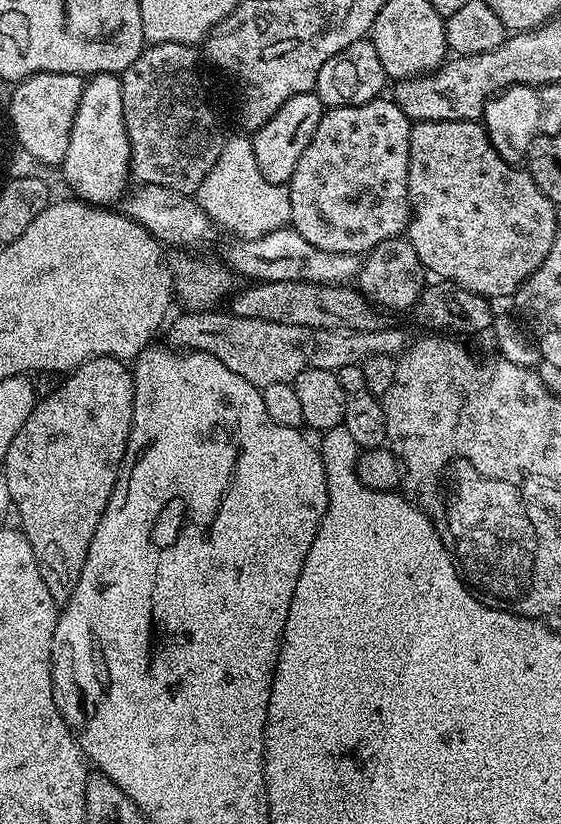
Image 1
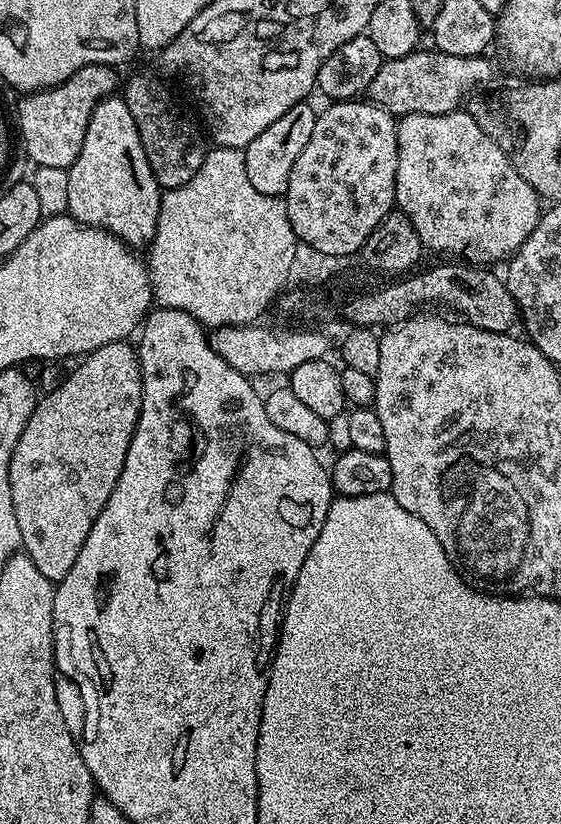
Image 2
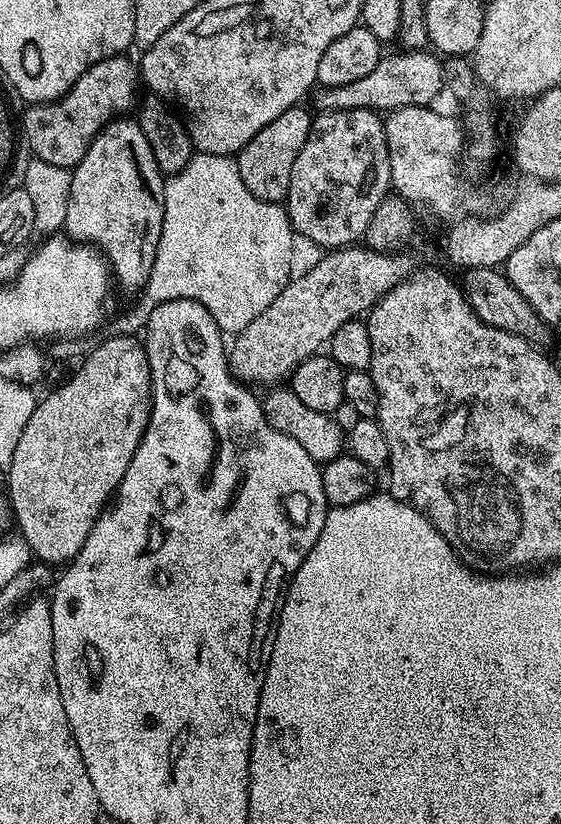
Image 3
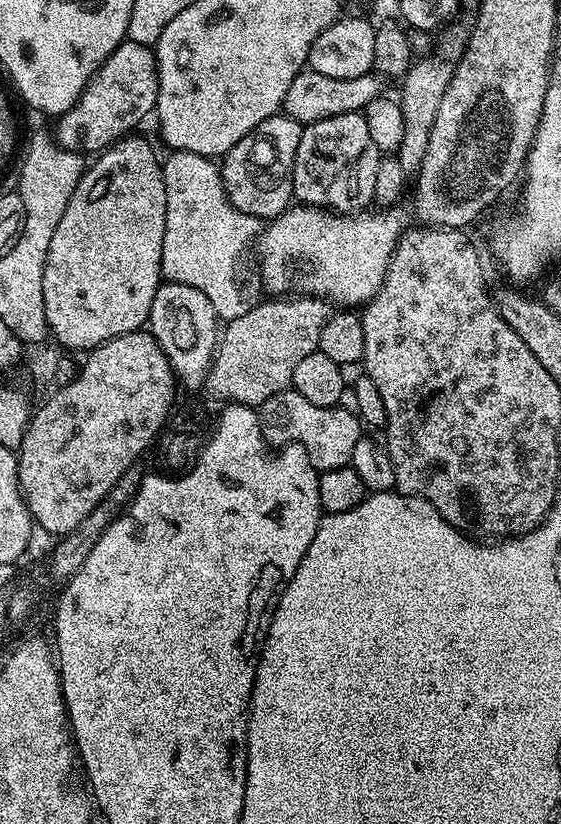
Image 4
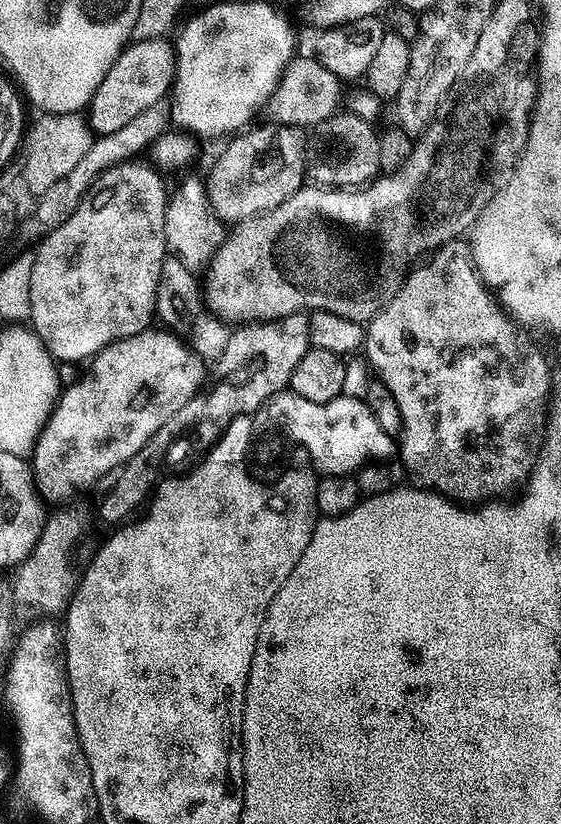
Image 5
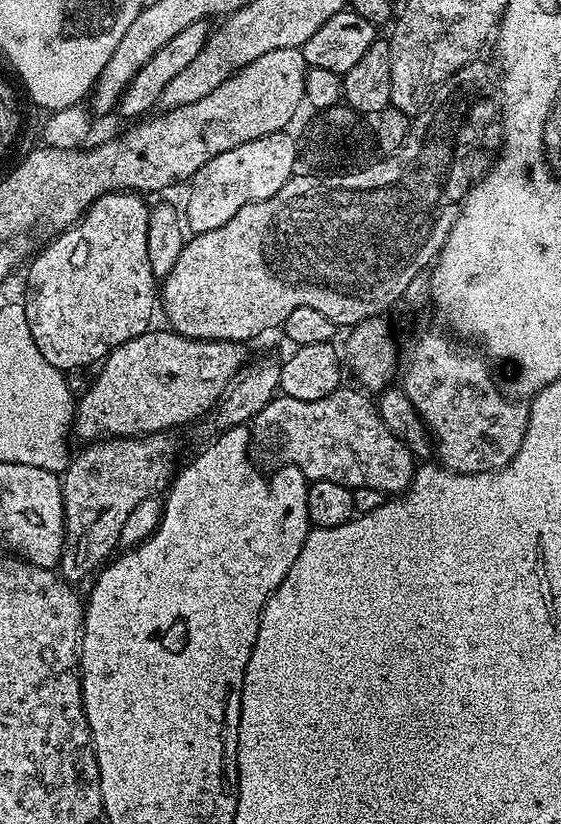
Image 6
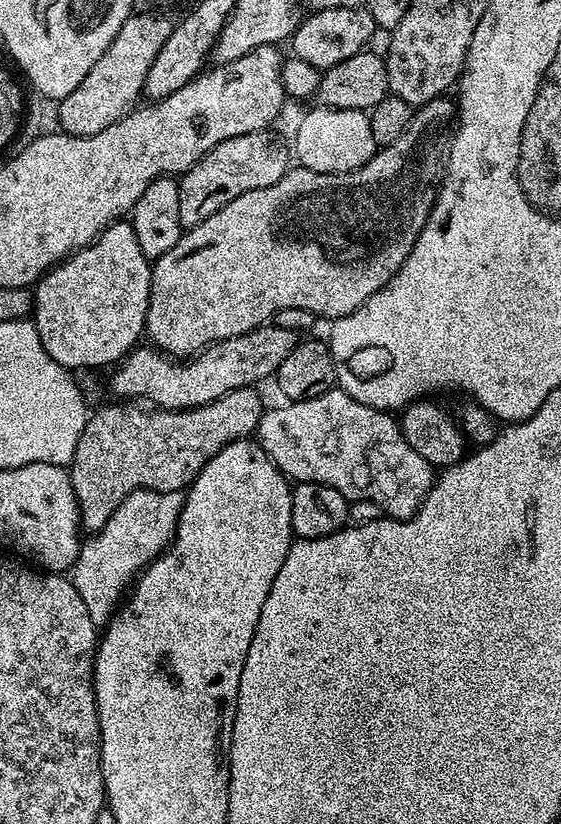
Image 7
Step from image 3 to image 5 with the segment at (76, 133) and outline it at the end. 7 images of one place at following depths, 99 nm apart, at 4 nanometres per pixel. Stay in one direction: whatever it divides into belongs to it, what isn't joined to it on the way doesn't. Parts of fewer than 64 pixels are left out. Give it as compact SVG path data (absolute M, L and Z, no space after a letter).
M167 39L137 40L129 43L119 58L110 66L102 86L94 94L86 109L86 117L96 136L114 134L126 122L131 122L142 110L165 99L176 79L176 50Z

